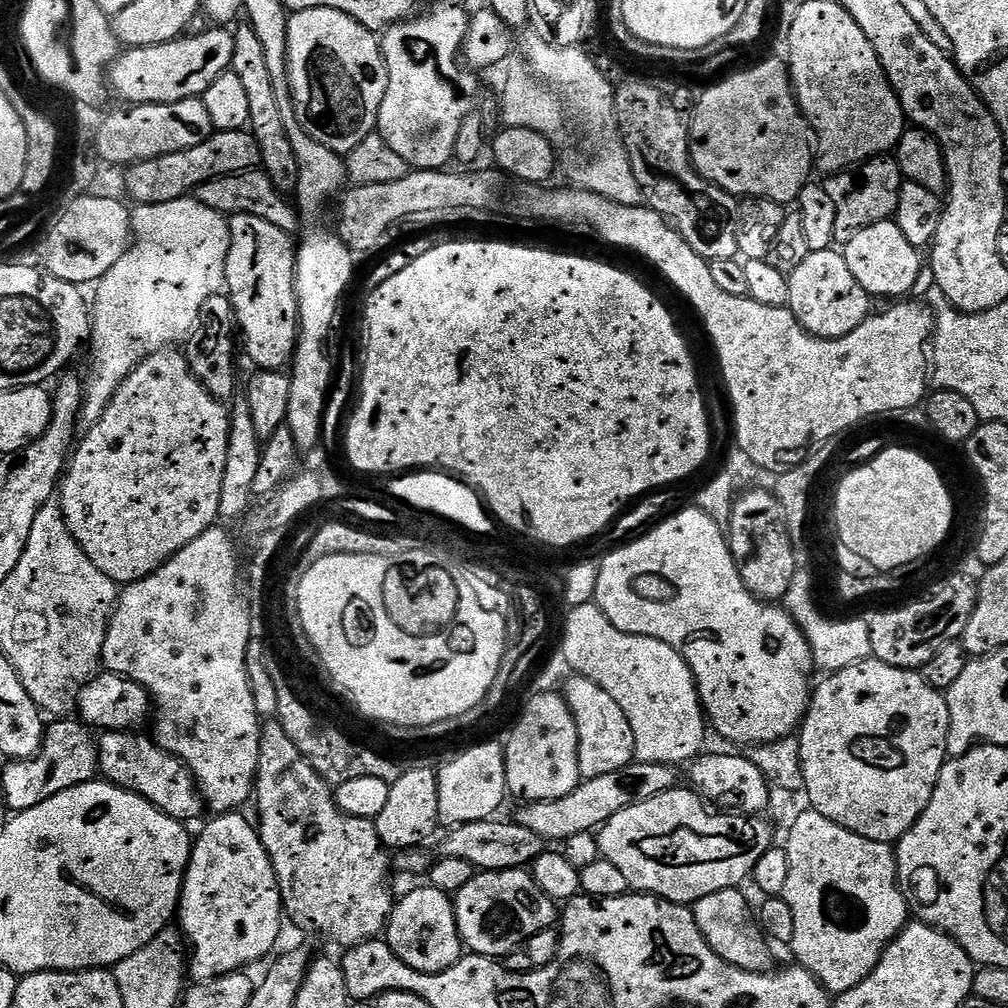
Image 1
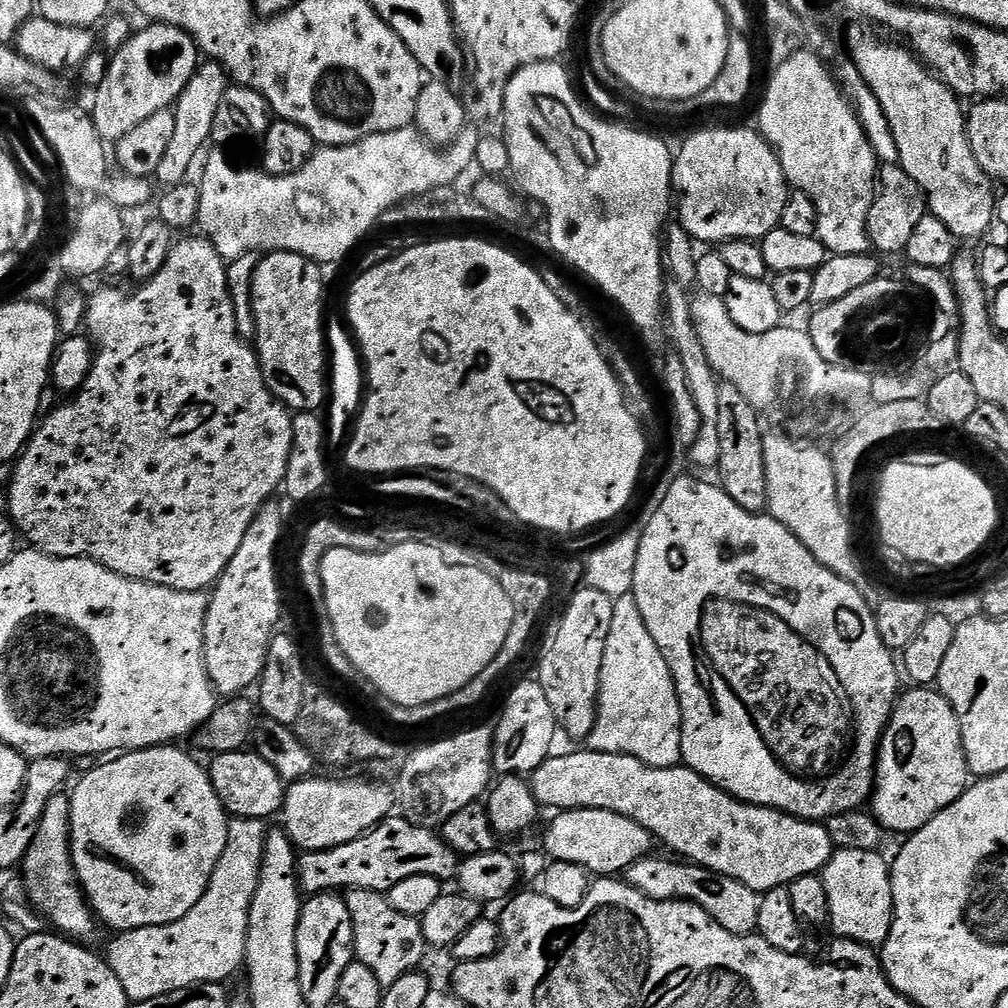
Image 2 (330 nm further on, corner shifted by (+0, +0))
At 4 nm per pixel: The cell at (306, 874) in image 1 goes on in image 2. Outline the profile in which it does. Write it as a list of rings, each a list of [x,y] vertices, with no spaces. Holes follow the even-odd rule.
[[[353,888],[347,893],[348,909],[352,915],[352,938],[355,948],[354,956],[359,963],[370,966],[374,978],[384,988],[394,986],[402,974],[421,967],[426,945],[424,931],[419,919],[407,916],[392,908],[387,895],[374,890]]]

